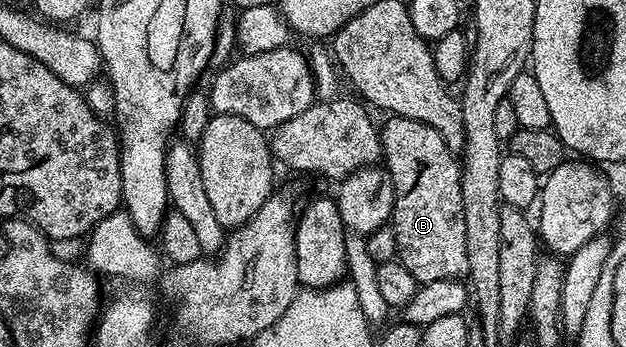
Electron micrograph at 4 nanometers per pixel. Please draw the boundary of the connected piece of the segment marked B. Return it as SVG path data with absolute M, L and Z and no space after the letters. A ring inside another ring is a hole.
M393 117L387 118L388 122L382 125L379 130L380 147L382 150L383 160L386 162L386 168L390 179L394 183L394 211L392 212L391 227L396 236L396 251L398 260L404 264L406 271L410 271L410 275L414 275L414 279L418 283L434 283L442 279L450 279L451 281L459 281L467 278L468 268L466 267L466 219L462 215L462 187L460 186L460 178L462 176L462 165L459 160L454 158L453 150L446 147L446 143L442 139L442 135L438 135L438 131L434 131L434 127L430 127L426 123L416 120L414 117Z

